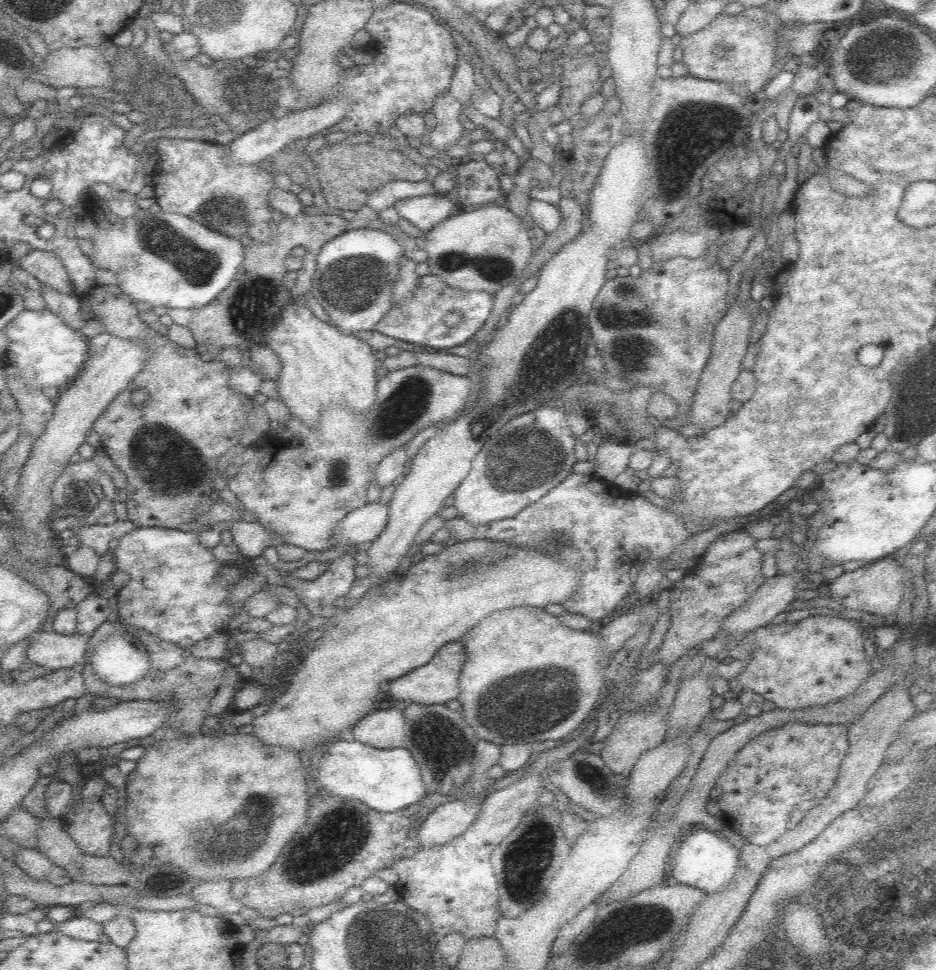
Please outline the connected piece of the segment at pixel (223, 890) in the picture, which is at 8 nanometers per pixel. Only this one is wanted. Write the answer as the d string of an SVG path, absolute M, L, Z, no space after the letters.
M227 878L204 880L198 882L192 890L191 897L200 905L217 908L221 915L240 913L242 906L232 895L232 881Z

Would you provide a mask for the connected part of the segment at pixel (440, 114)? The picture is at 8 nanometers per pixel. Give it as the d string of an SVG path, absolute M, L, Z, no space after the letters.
M449 91L436 99L434 105L431 112L436 116L436 127L428 133L429 144L442 150L452 146L466 132L459 120L464 106Z

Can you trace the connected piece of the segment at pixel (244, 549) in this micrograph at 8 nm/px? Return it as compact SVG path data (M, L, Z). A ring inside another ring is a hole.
M239 519L230 526L229 530L240 555L249 561L261 556L266 548L272 545L273 534L259 521L247 522L244 519Z

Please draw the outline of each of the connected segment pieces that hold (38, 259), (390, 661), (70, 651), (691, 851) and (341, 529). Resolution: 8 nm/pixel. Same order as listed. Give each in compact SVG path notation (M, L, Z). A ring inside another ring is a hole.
M32 249L20 259L19 266L35 276L43 285L48 285L60 293L74 294L69 274L62 259L55 252Z
M470 540L446 546L436 554L426 554L423 560L412 563L408 572L400 577L400 582L389 586L385 582L380 584L369 590L360 602L340 608L329 618L322 626L323 633L316 644L306 650L302 664L284 689L271 698L271 705L264 714L254 717L252 733L266 745L293 750L304 758L304 752L321 743L328 746L337 740L334 736L347 736L352 726L375 710L378 700L385 698L388 682L425 666L438 649L462 638L488 614L510 606L546 608L548 604L558 604L572 596L578 580L578 568L566 566L562 560L550 558L538 550L506 546L504 542Z
M44 628L29 638L27 661L52 672L70 669L83 663L89 637L77 632L71 635Z
M696 826L688 838L673 848L672 852L672 880L711 893L724 888L738 870L738 849L731 845L728 838L721 834Z
M370 502L352 510L338 522L334 547L372 544L386 528L389 518L387 503Z

